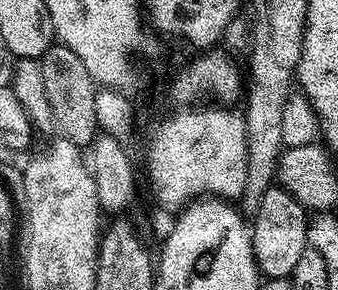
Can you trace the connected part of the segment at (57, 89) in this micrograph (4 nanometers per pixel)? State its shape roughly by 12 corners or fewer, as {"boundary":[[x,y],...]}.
{"boundary":[[72,48],[41,56],[57,133],[86,148],[100,133],[96,83]]}

